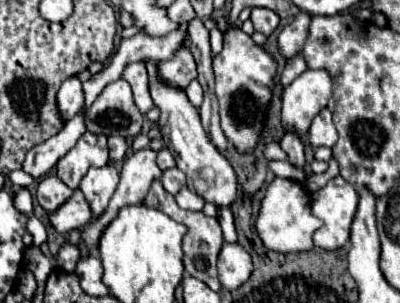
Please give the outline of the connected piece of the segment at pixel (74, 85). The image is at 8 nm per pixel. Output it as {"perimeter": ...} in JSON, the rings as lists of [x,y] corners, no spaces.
{"perimeter":[[[76,76],[68,78],[62,82],[58,96],[56,96],[56,108],[58,114],[62,116],[62,120],[70,120],[74,114],[78,114],[84,106],[84,92],[82,92],[82,84]]]}

